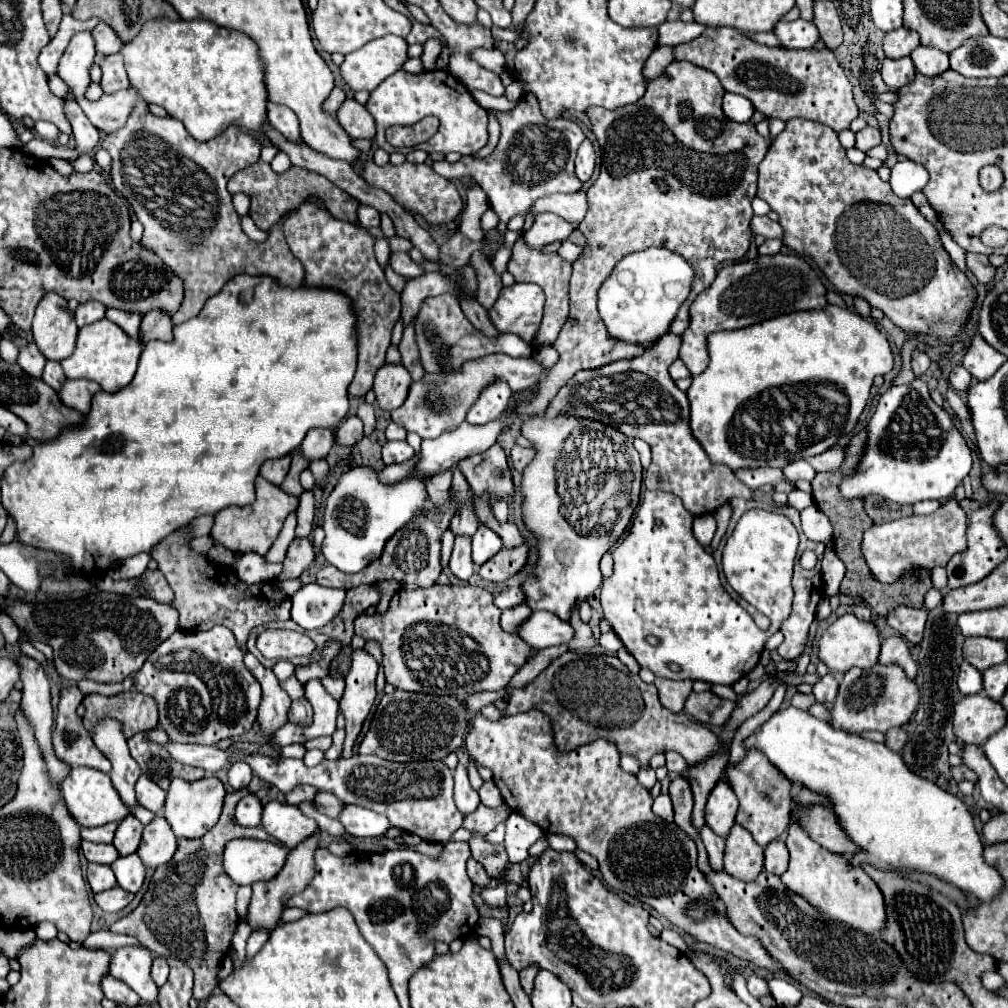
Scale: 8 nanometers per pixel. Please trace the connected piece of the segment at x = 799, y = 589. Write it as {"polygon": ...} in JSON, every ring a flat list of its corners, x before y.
{"polygon":[[797,560,793,572,793,590,795,590,795,598,793,598,791,616,781,624,781,632,785,640,777,648,783,660,793,660,803,652,809,626,815,620,817,602,823,592,819,566,815,566,813,570,805,570]]}

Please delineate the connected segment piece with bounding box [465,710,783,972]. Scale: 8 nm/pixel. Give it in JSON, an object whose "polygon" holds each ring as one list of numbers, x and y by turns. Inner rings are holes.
{"polygon":[[531,710,517,716,501,716,497,722,477,714,465,746,471,758,493,770,493,780,513,812,535,822,545,834,571,836,579,850,599,860,601,876,611,890,625,892,655,908,669,922,701,942,749,960,759,968,783,972,765,954,759,940,743,936,729,920,715,916,703,924,695,924,685,916,691,900,715,898,713,888,697,868,695,842,677,824,669,824,669,830,641,830,653,828,659,824,659,818,653,814,649,790,637,782,635,775,619,768,615,744,595,740,569,754,559,754,553,744,549,718,539,710],[627,788,631,788,631,798,627,798]]}

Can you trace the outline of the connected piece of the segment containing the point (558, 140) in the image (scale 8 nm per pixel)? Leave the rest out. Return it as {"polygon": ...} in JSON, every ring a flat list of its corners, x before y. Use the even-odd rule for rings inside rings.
{"polygon":[[525,94,511,112,497,112,497,118,501,124,501,138,489,158,475,160,471,156,463,156,455,164,435,162,435,172,439,172,447,180,477,174,477,182,485,190,491,209,499,216,499,224,495,230,499,234,505,234,509,218,513,218,515,214,527,214,529,206,537,198,555,192,577,192,581,188,581,182,575,176,573,160,577,156,579,144,585,140,585,134,573,120,547,120,539,112,539,102,535,94]]}

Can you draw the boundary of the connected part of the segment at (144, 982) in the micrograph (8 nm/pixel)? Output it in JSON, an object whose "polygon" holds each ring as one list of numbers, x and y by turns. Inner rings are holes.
{"polygon":[[119,948,111,956,111,976,125,982,131,990,135,990,143,1002,155,1004,159,998,159,988,151,980,151,962,153,954,147,948]]}

